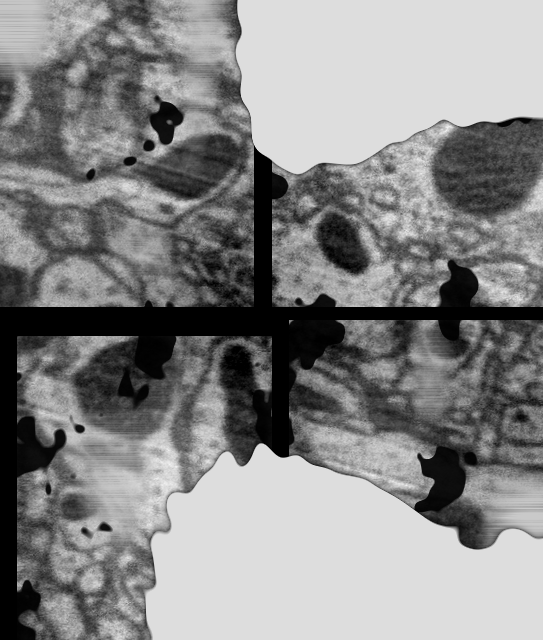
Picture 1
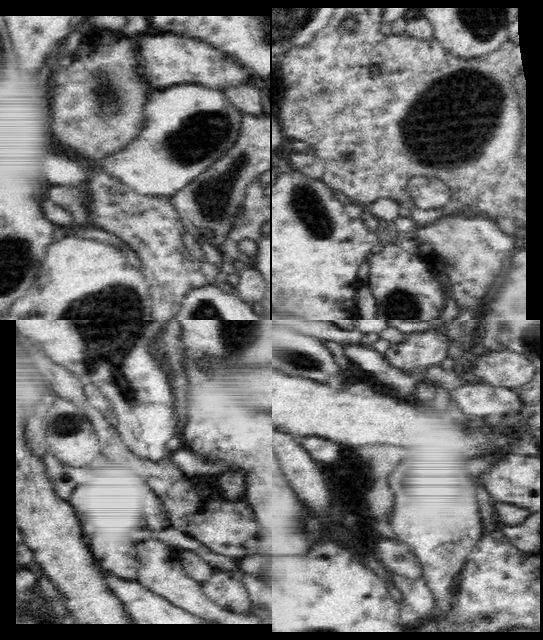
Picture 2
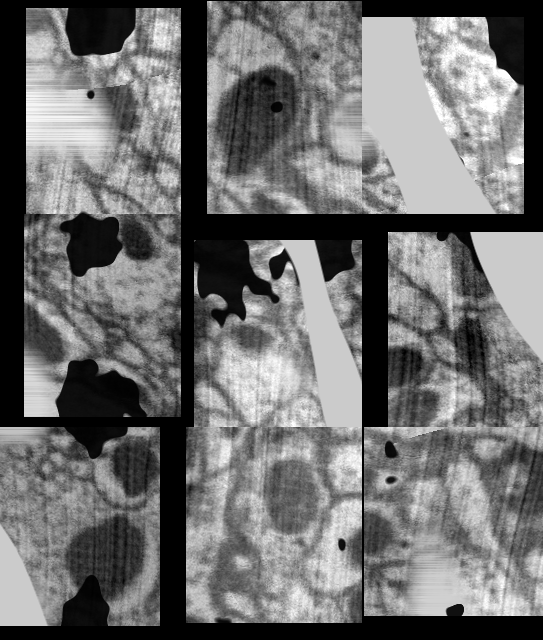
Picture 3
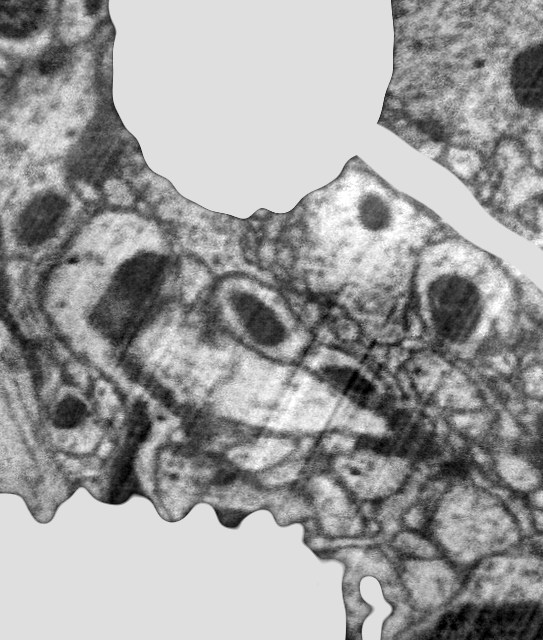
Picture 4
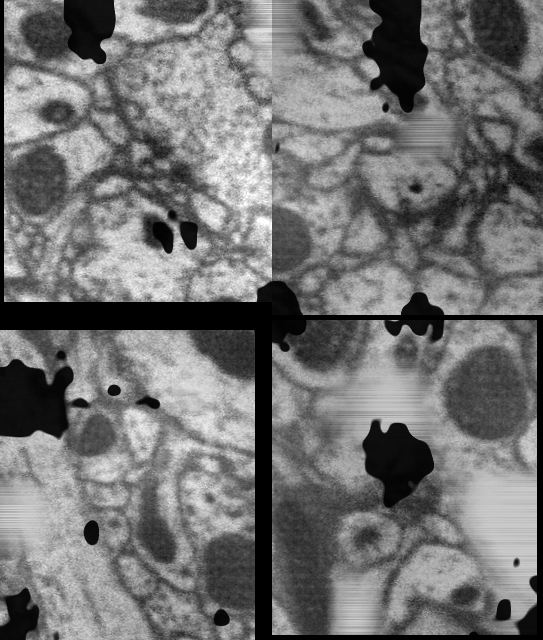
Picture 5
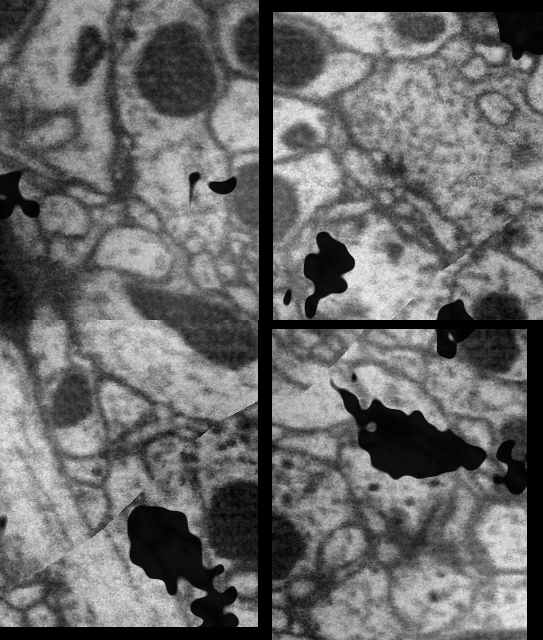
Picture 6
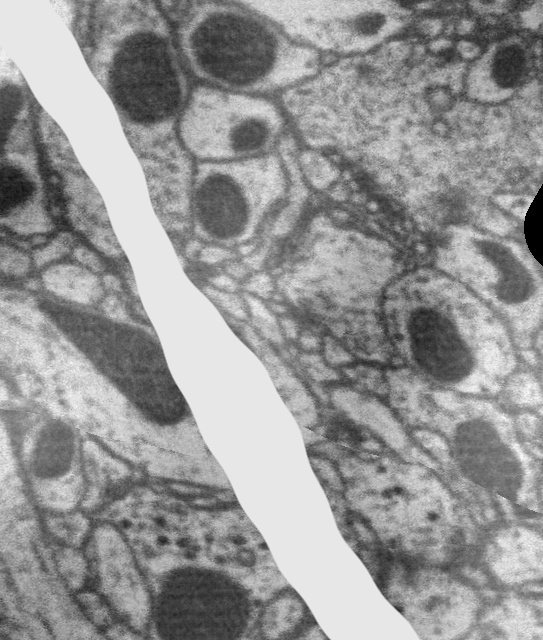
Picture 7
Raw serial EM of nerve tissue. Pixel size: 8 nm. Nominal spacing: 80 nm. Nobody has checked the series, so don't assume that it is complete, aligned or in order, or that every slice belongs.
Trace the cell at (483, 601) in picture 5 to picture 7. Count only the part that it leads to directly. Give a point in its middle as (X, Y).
(72, 281)

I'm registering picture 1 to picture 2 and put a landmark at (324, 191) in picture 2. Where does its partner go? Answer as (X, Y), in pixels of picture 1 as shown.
(358, 231)

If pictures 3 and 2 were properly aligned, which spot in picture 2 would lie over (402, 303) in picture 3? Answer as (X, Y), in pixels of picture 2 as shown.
(206, 69)

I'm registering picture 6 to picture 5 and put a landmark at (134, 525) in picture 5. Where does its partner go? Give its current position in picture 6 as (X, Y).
(112, 495)

